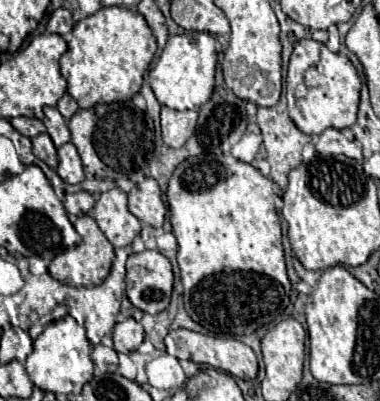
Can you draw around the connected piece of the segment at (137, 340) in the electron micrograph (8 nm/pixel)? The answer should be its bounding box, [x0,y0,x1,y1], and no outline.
[112,317,144,353]

